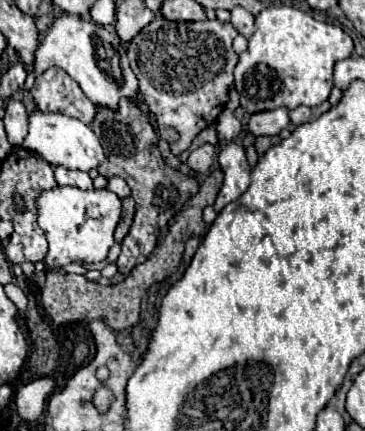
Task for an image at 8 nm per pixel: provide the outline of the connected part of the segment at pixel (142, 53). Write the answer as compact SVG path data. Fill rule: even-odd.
M156 17L132 43L128 43L128 59L134 75L140 81L140 95L144 103L148 105L150 113L156 115L158 123L158 133L168 139L168 127L178 131L178 141L172 143L170 139L170 149L174 155L186 151L192 143L192 139L200 133L202 127L212 125L220 113L220 109L228 103L228 93L234 83L234 67L238 63L238 55L232 49L232 41L238 35L238 31L230 23L220 23L218 19L214 21L198 21L198 23L172 23L166 21L164 17Z

